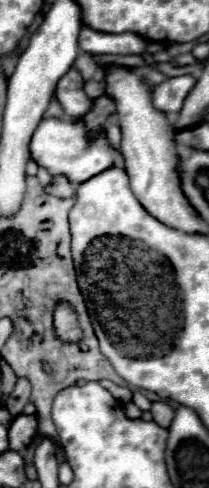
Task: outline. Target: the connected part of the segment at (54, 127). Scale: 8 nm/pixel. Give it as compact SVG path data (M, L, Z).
M44 118L32 136L30 154L38 166L44 166L52 176L64 176L72 184L82 184L92 176L116 166L120 160L120 152L108 142L104 130L96 138L88 140L88 128L82 118Z

